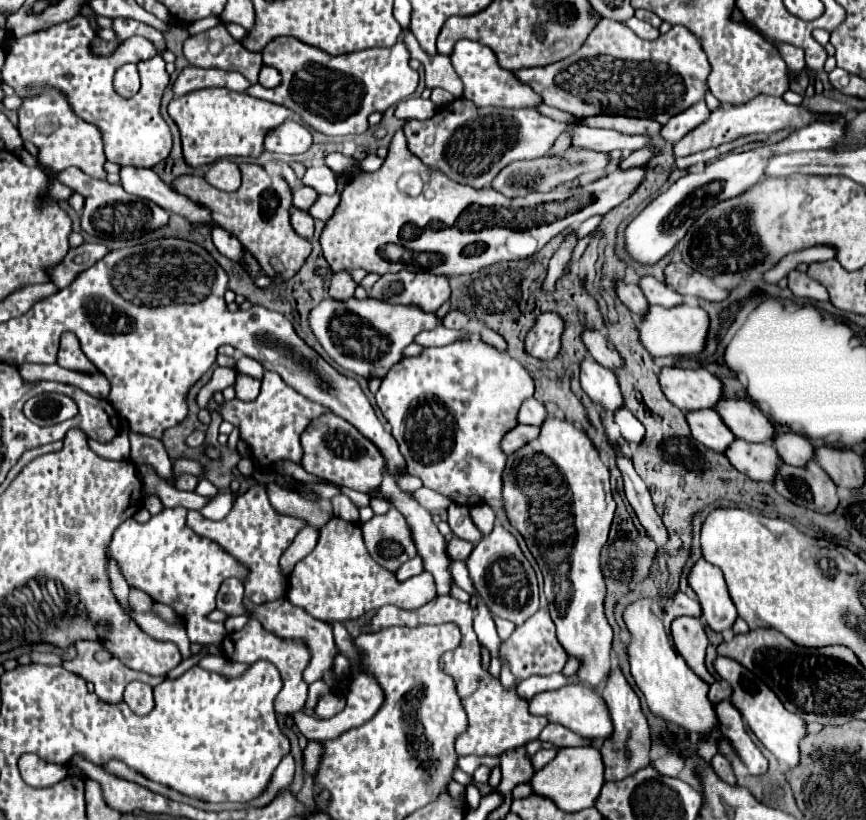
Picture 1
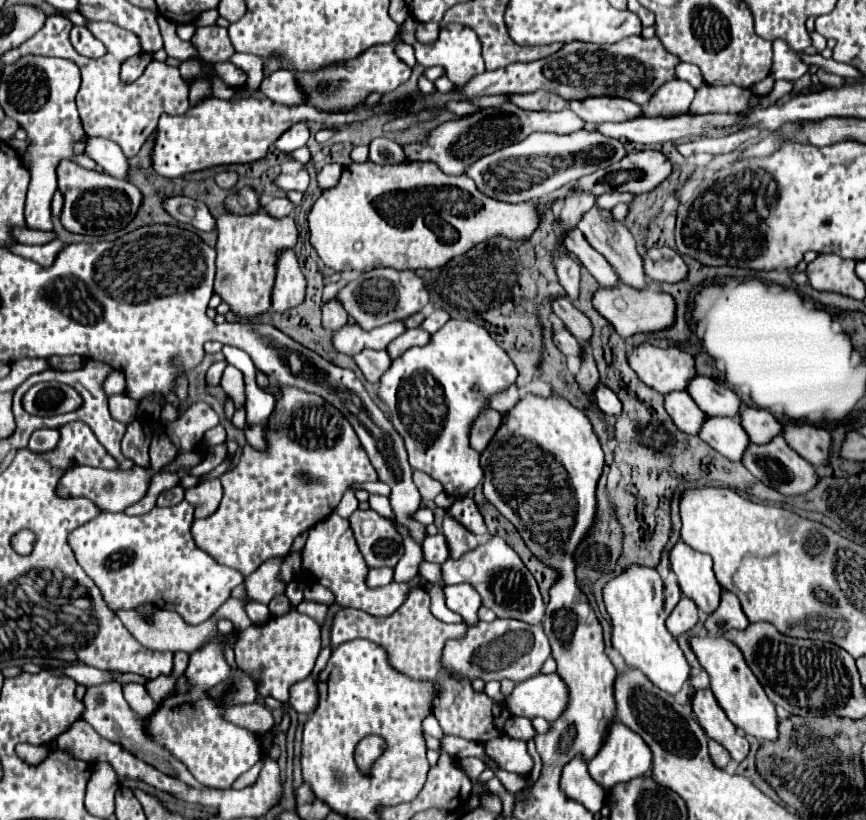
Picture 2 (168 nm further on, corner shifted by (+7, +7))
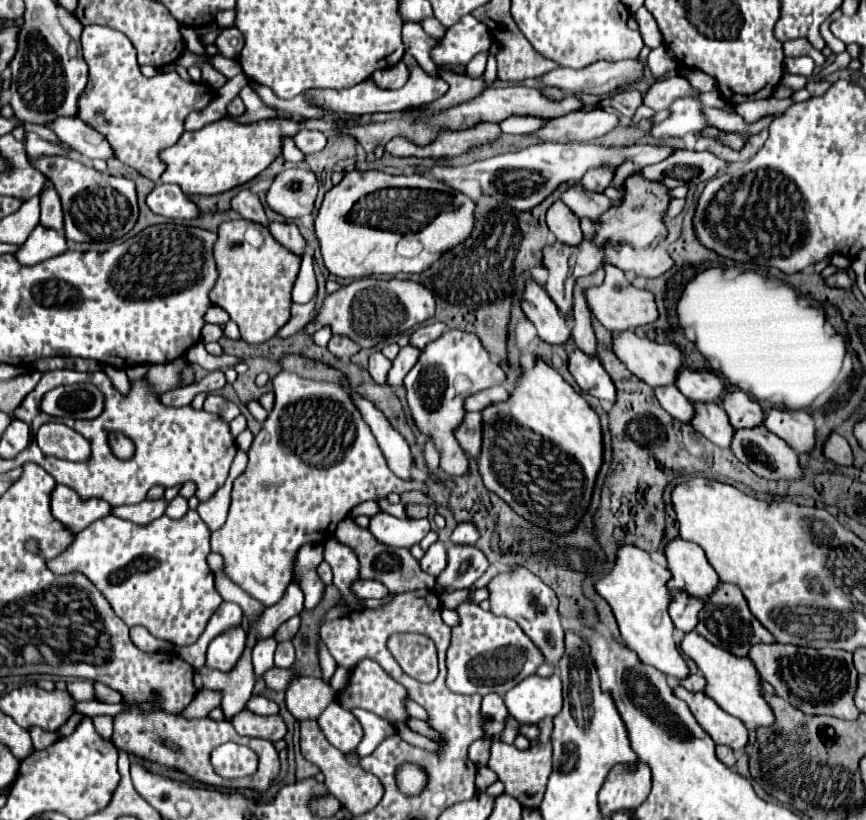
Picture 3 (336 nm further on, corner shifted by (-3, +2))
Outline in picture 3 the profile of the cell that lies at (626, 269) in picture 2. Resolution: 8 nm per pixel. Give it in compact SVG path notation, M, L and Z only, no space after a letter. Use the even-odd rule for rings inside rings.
M581 185L569 187L561 201L577 215L577 217L587 217L593 225L597 225L597 221L601 221L601 213L607 213L611 209L611 201L601 195L601 193L589 193L585 191Z

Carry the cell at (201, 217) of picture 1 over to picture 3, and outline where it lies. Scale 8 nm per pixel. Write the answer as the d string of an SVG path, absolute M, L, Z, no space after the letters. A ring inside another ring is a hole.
M61 117L49 123L47 127L53 129L65 145L85 155L87 159L109 161L115 157L113 147L105 141L105 137L101 137L101 133L97 133L77 117Z

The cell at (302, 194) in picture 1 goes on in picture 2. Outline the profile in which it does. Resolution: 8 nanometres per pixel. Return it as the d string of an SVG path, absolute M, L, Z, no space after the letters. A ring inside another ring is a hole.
M273 198L263 210L265 210L265 214L269 214L273 218L285 218L293 212L293 208L295 206L287 198Z

